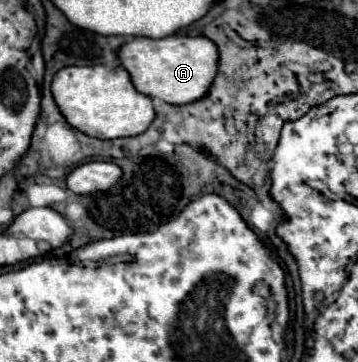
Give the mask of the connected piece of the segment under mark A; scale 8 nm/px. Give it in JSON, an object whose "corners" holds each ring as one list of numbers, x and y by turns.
{"corners":[[166,36,160,40,154,38,134,38,120,48,120,62,128,70,138,92,164,100,168,104,192,104,202,100,216,74,218,74,218,46,204,36]]}

